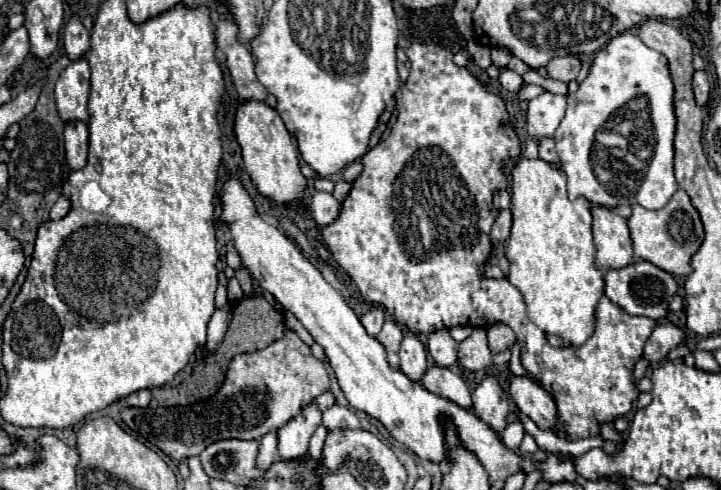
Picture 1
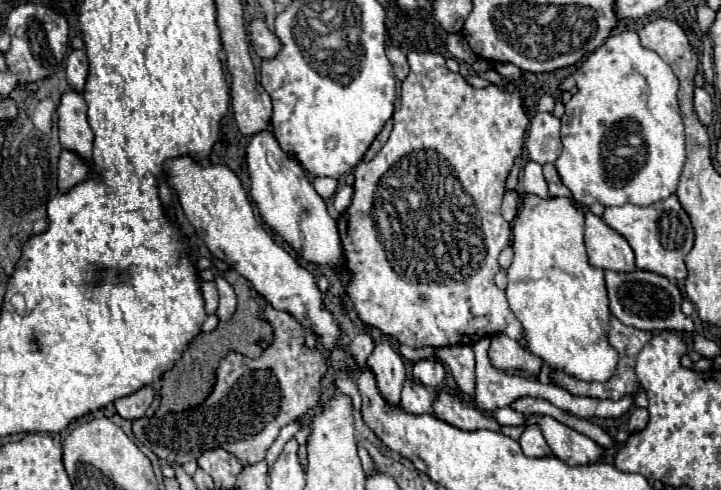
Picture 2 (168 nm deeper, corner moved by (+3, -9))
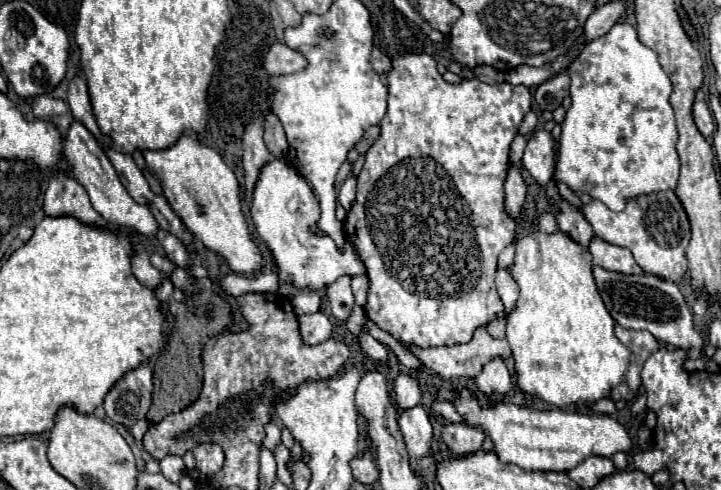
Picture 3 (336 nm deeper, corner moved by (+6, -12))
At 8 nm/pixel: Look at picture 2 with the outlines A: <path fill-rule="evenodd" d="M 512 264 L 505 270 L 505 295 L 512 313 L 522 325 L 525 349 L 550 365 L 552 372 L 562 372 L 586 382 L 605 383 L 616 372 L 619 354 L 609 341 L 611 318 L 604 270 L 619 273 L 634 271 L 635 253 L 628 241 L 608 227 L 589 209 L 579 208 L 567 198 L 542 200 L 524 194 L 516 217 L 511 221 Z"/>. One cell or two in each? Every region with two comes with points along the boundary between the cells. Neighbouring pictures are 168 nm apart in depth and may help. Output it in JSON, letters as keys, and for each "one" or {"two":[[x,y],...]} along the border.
{"A":{"two":[[584,209],[584,243],[587,257],[594,266],[603,270]]}}

